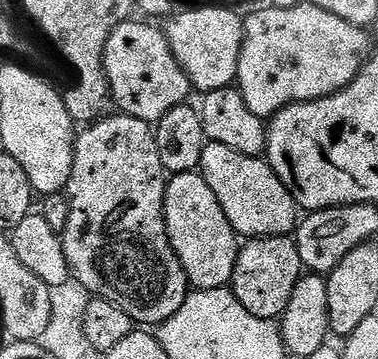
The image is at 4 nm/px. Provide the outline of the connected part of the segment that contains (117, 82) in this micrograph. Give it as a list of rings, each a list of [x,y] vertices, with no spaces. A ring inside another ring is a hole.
[[[128,18],[109,34],[103,51],[103,69],[107,85],[111,87],[114,107],[122,115],[141,118],[152,126],[159,123],[169,110],[188,103],[193,89],[185,70],[177,62],[166,35],[154,28],[154,23],[138,24],[135,18]]]

